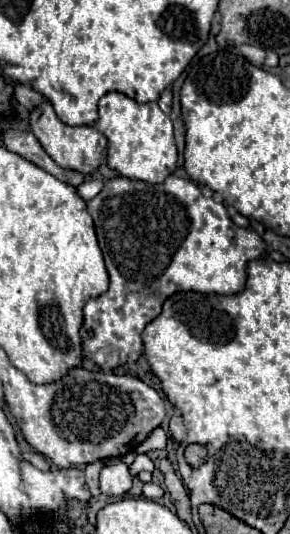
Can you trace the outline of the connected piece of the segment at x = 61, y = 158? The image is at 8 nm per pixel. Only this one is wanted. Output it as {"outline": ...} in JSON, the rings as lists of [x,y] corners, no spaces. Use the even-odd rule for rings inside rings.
{"outline":[[[49,101],[41,103],[35,111],[31,111],[29,125],[43,149],[47,151],[47,155],[63,169],[73,169],[83,175],[95,175],[99,167],[107,161],[107,137],[99,133],[95,127],[71,127],[63,123]]]}

